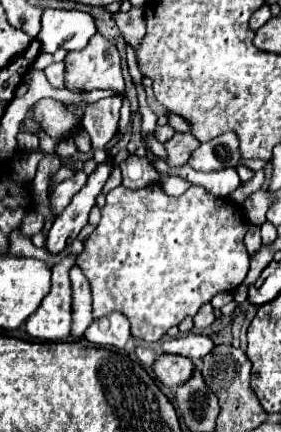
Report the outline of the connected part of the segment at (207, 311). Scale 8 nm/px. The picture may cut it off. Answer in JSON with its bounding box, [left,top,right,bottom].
[195,303,215,327]

